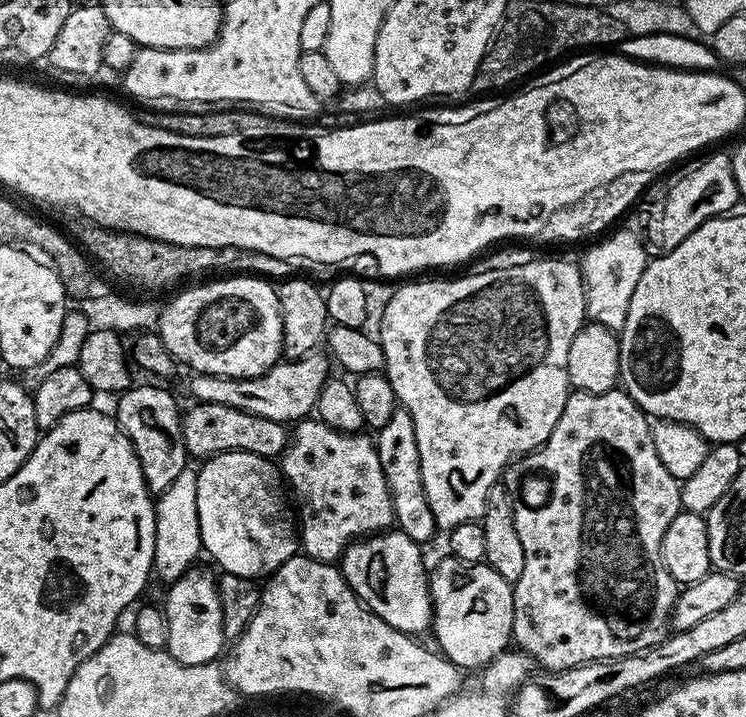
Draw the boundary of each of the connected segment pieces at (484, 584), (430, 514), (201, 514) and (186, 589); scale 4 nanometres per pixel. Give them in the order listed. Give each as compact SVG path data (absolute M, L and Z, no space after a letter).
M447 558L430 572L428 589L432 595L431 635L436 635L435 647L447 660L461 670L475 668L480 670L492 660L498 658L513 643L512 627L514 626L514 598L512 584L498 574L486 562L463 564L461 560Z
M397 407L394 418L379 428L374 441L394 506L395 527L405 532L416 544L427 545L427 540L437 535L438 529L434 522L434 510L430 510L430 502L426 502L426 490L422 486L422 466L418 454L418 438L414 438L414 418L410 418L404 408Z
M220 452L201 464L202 468L197 469L196 500L202 548L216 560L221 571L256 580L272 575L278 566L299 553L296 520L282 494L279 467L271 459L249 452Z
M193 566L170 584L167 589L168 597L162 601L166 622L170 626L170 638L166 650L173 658L186 666L211 664L217 659L216 655L220 651L221 653L225 651L222 602L216 581L217 577L211 576L206 569Z

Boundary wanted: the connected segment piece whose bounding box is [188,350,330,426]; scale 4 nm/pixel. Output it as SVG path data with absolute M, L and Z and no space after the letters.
M323 351L311 352L309 356L304 356L301 360L285 359L276 364L266 374L255 376L254 378L230 378L229 376L205 376L203 374L193 375L188 388L192 391L192 400L201 404L221 404L222 406L234 406L236 410L246 410L248 414L258 414L258 418L270 418L274 422L288 426L293 422L299 422L315 409L318 402L318 394L322 386L330 379L328 372L330 360Z

